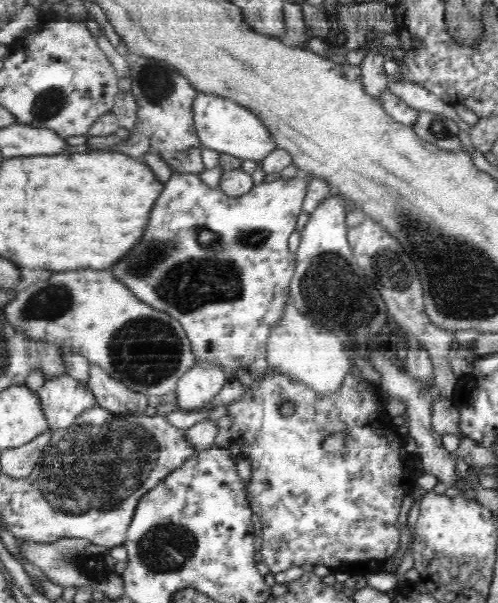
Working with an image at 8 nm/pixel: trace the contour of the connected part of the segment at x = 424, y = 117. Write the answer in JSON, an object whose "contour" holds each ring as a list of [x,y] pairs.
{"contour":[[[419,111],[414,132],[427,143],[445,151],[459,151],[459,127],[451,119],[430,111]]]}

